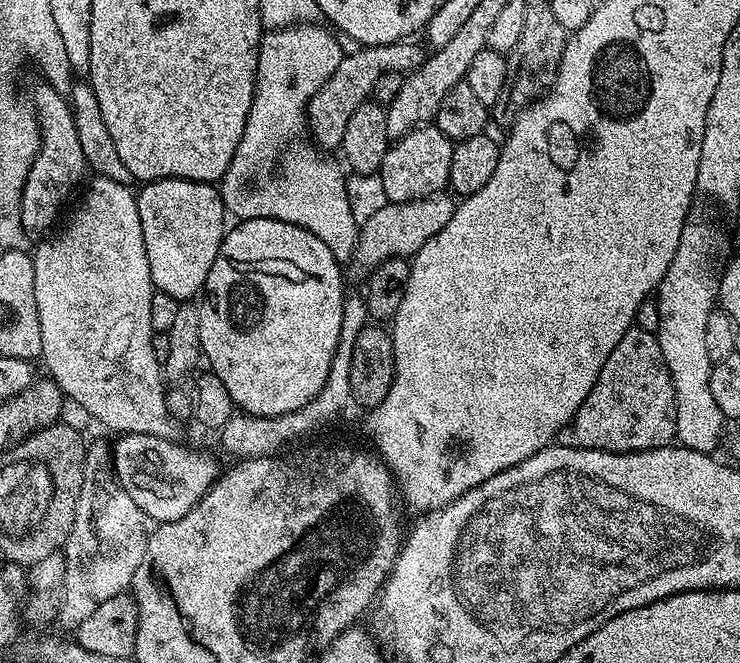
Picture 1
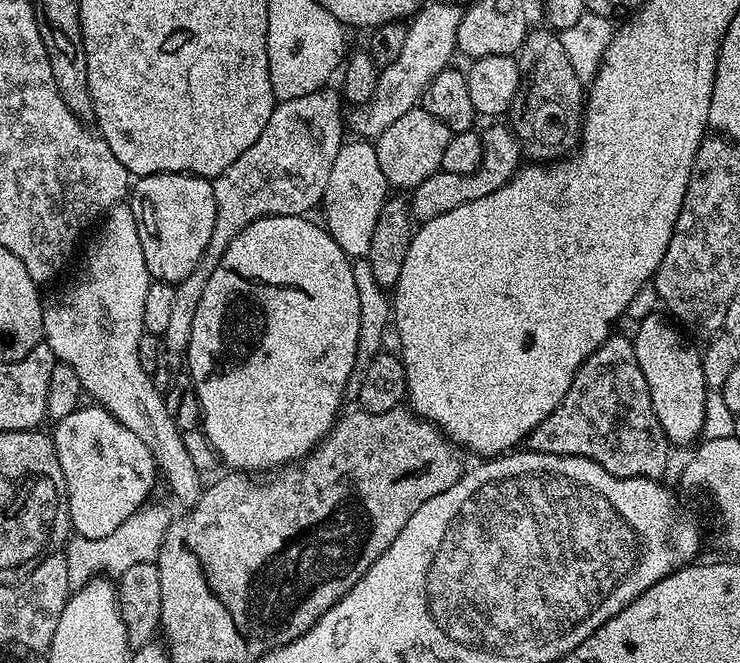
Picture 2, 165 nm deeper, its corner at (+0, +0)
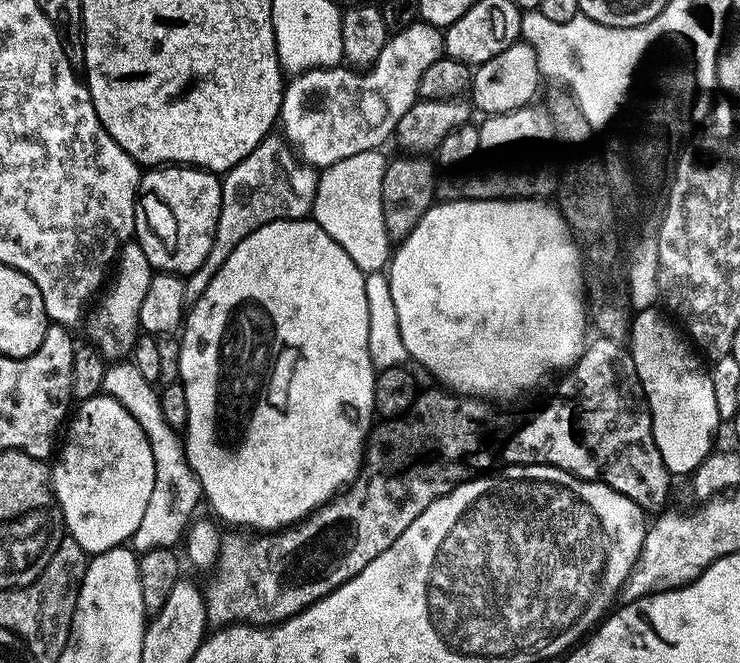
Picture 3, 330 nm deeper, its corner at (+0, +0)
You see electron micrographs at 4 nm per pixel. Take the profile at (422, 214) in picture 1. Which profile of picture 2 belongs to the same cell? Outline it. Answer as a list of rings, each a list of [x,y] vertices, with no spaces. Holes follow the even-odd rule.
[[[500,122],[493,128],[483,129],[484,137],[484,158],[480,168],[470,174],[450,174],[443,170],[434,173],[426,182],[422,182],[411,193],[410,212],[417,221],[436,220],[447,218],[450,210],[458,210],[458,206],[466,206],[478,198],[486,198],[486,194],[497,192],[508,179],[521,167],[520,160],[521,141],[518,139],[511,127],[500,125]]]

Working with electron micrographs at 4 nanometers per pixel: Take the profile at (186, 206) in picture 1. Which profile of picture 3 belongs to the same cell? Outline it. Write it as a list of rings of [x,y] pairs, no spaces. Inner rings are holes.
[[[156,166],[141,175],[140,187],[136,190],[136,234],[134,240],[140,245],[140,249],[144,251],[146,258],[150,258],[153,269],[173,274],[187,274],[198,270],[198,266],[202,266],[202,262],[206,262],[206,254],[210,254],[210,246],[214,242],[214,230],[218,226],[218,214],[222,202],[221,183],[221,177],[217,173],[195,166]]]

